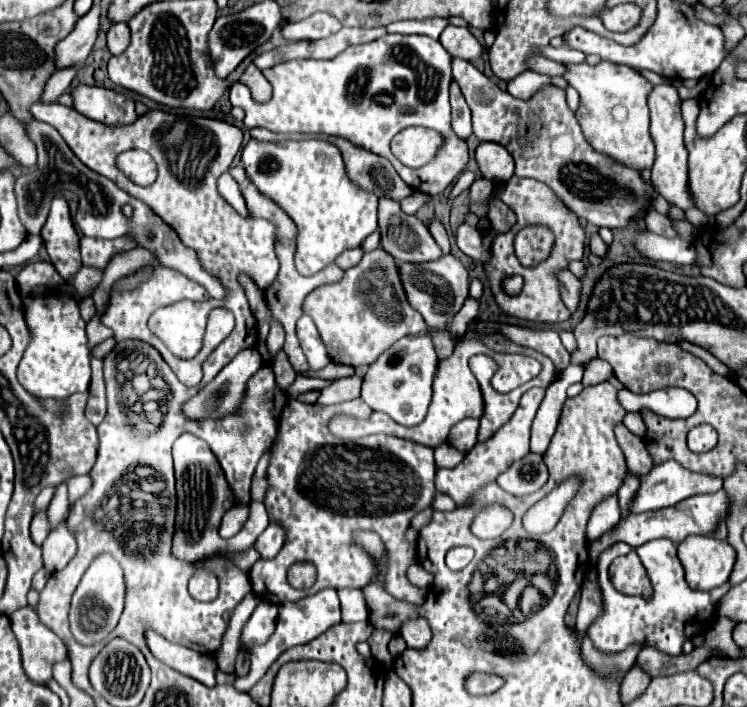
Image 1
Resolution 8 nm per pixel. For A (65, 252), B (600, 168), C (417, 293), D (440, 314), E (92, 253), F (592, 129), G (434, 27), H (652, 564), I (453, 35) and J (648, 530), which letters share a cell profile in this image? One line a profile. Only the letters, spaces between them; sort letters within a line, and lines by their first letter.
A
B
C D
E
F
G
H
I
J

